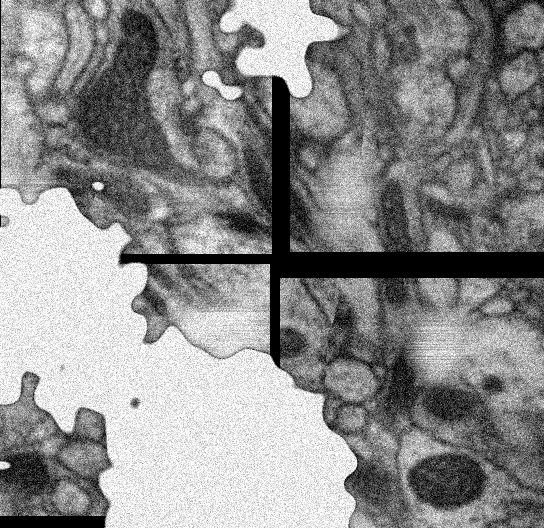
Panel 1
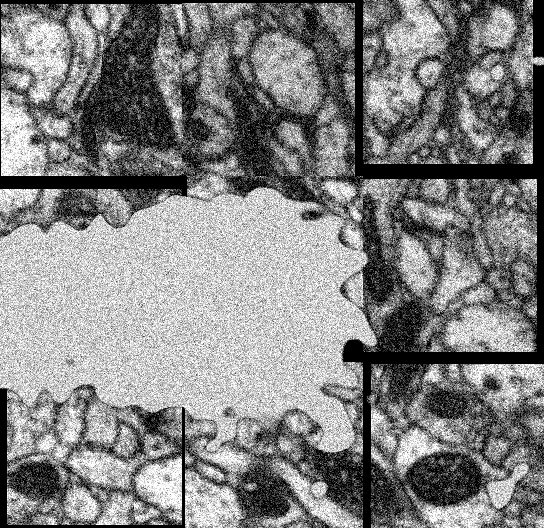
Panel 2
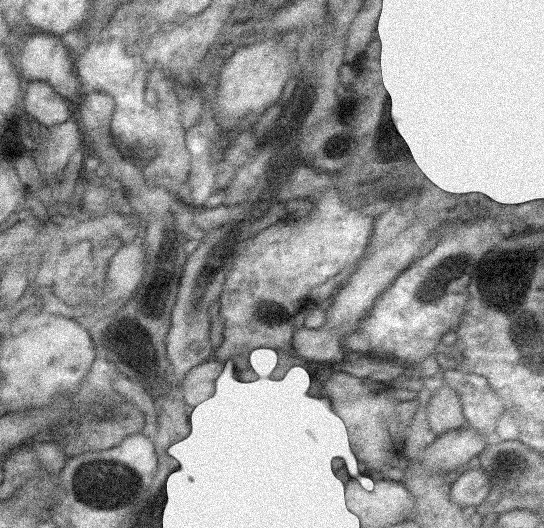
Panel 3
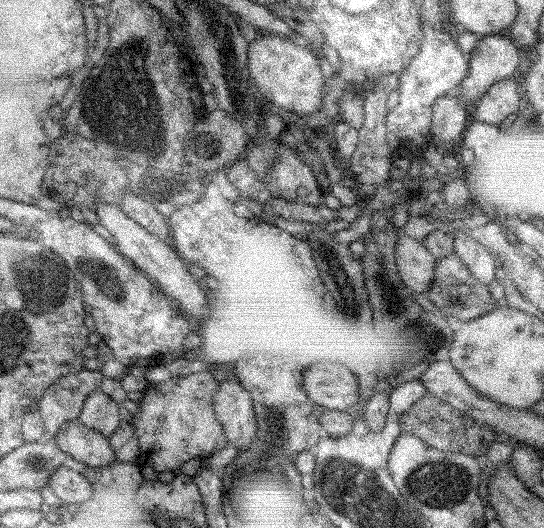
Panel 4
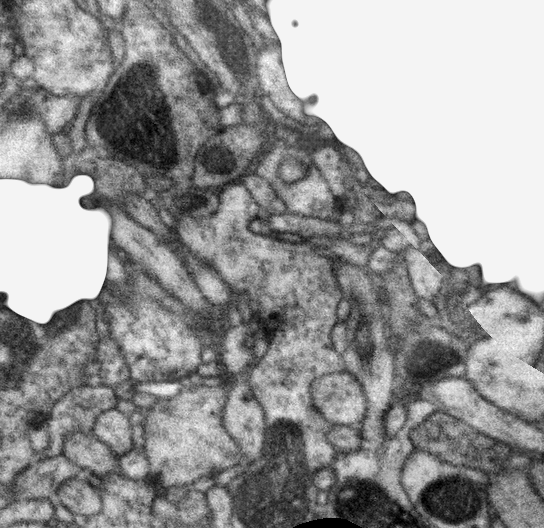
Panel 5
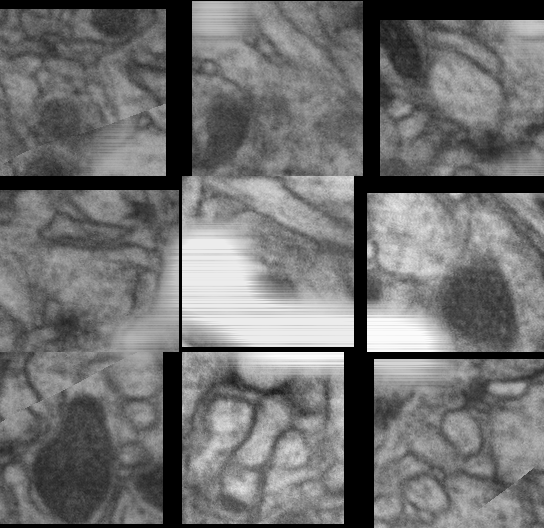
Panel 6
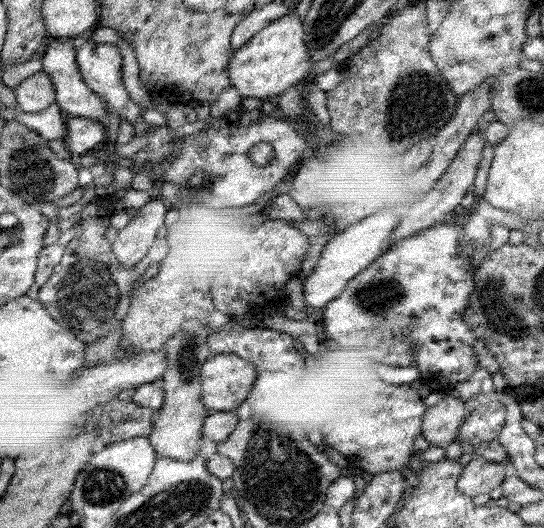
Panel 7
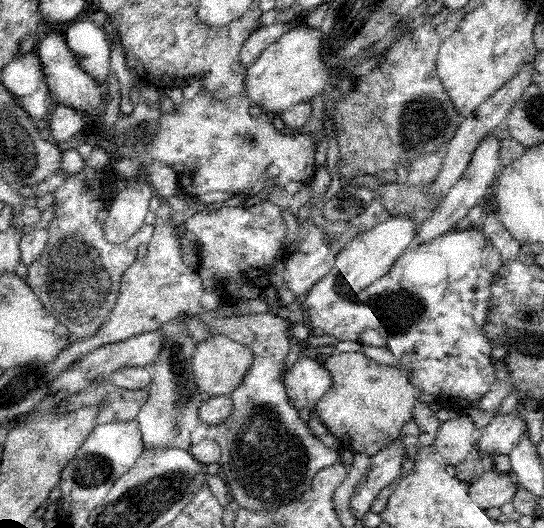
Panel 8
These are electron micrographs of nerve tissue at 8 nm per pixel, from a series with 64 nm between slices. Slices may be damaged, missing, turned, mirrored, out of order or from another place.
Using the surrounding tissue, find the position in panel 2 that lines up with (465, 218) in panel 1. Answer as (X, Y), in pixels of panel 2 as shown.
(436, 234)

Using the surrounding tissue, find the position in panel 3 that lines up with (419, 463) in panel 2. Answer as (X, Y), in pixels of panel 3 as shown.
(132, 469)

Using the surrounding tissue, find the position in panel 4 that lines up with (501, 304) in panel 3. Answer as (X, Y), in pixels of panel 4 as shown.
(42, 304)

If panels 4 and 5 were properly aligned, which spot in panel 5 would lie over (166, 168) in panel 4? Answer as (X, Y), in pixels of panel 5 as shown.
(178, 183)

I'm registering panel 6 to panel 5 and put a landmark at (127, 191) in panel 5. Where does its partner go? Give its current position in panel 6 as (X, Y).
(294, 7)

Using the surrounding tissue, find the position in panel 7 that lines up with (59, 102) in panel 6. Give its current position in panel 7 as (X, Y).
(93, 263)

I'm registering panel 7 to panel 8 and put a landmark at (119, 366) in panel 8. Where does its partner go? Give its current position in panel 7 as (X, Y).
(129, 382)

